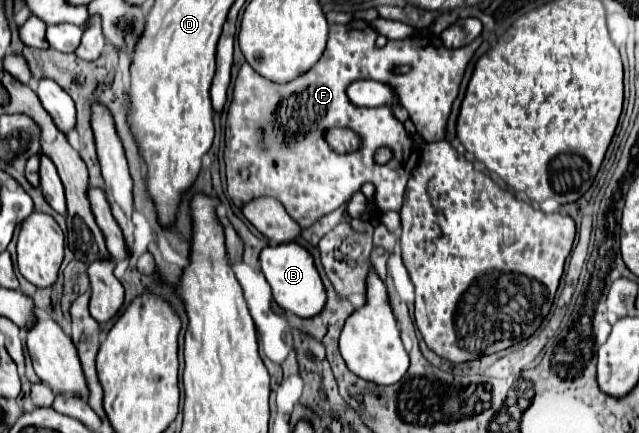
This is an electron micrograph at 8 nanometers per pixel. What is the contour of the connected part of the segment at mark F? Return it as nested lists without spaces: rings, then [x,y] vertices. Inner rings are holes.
[[[353,20],[345,26],[331,24],[329,26],[329,42],[327,42],[327,48],[325,48],[323,56],[319,58],[319,62],[307,74],[295,78],[289,84],[269,82],[263,76],[259,76],[249,64],[241,66],[237,80],[235,80],[233,100],[231,100],[231,106],[227,112],[227,124],[225,124],[227,192],[235,206],[241,208],[243,204],[251,202],[253,198],[271,196],[271,198],[279,200],[283,204],[283,208],[287,210],[287,214],[301,226],[301,230],[305,230],[311,224],[315,224],[321,216],[341,208],[351,198],[351,194],[355,194],[361,188],[361,184],[371,182],[375,186],[375,196],[367,204],[369,214],[373,208],[379,212],[389,212],[389,210],[399,212],[401,210],[405,186],[411,176],[409,174],[411,158],[413,160],[419,158],[419,148],[407,136],[403,124],[395,118],[395,114],[391,112],[389,106],[359,108],[359,106],[351,104],[345,90],[355,80],[383,80],[387,84],[393,84],[393,88],[397,88],[399,102],[407,110],[417,132],[421,136],[425,136],[425,142],[443,140],[445,132],[447,132],[447,118],[451,114],[451,106],[459,94],[459,84],[463,80],[469,60],[473,58],[475,50],[481,44],[481,38],[477,38],[475,42],[471,42],[459,50],[447,50],[443,46],[443,42],[439,40],[439,36],[433,36],[433,38],[431,36],[419,36],[419,38],[411,36],[405,40],[389,40],[383,48],[375,46],[377,36],[379,34],[363,20]],[[399,64],[409,64],[411,72],[407,72],[403,76],[393,74],[391,70]],[[327,126],[343,126],[343,128],[351,128],[353,132],[357,132],[361,138],[359,148],[355,152],[343,154],[343,156],[333,152],[329,148],[329,144],[325,142]],[[381,146],[393,148],[393,160],[383,166],[373,162],[373,154]]]

